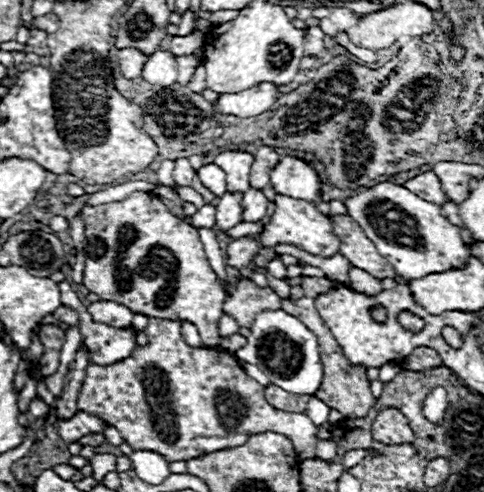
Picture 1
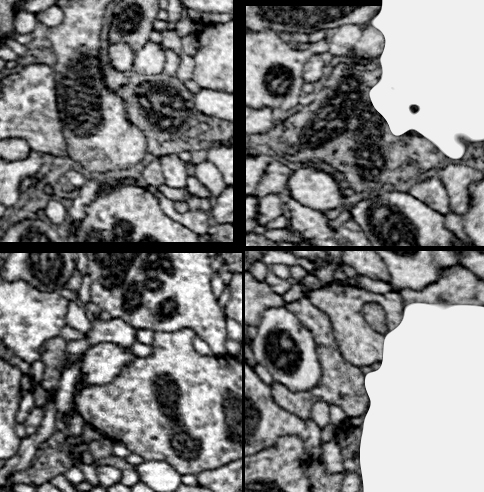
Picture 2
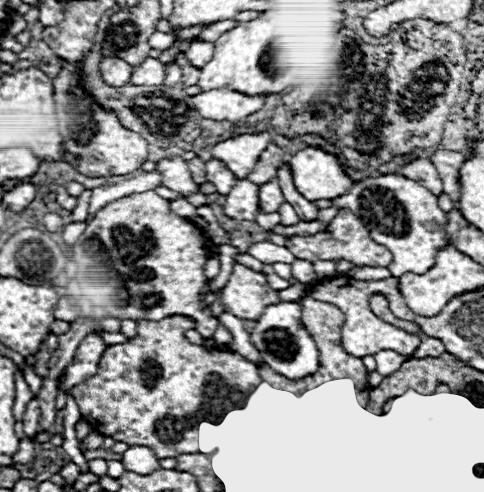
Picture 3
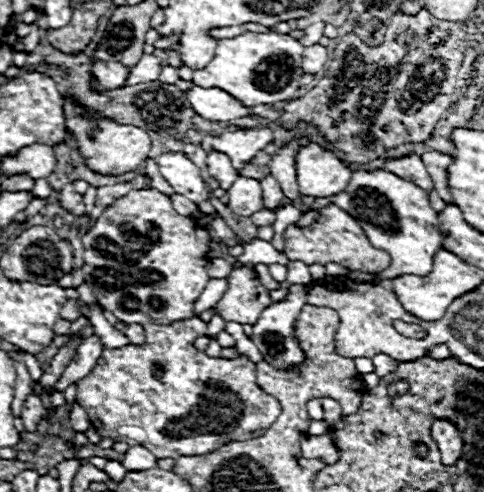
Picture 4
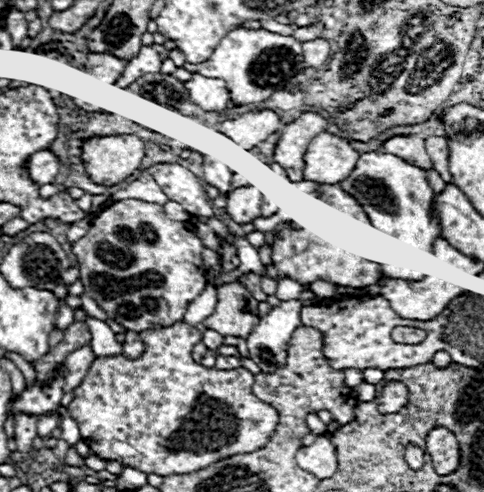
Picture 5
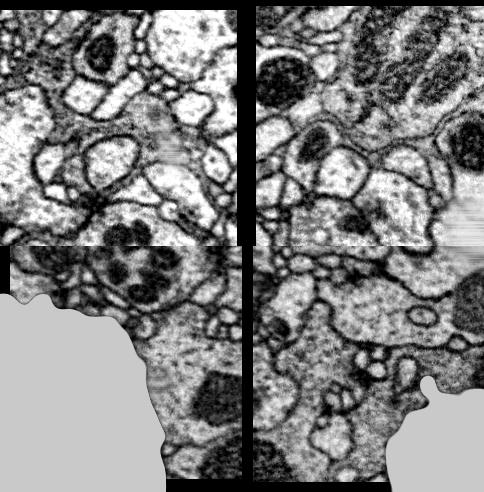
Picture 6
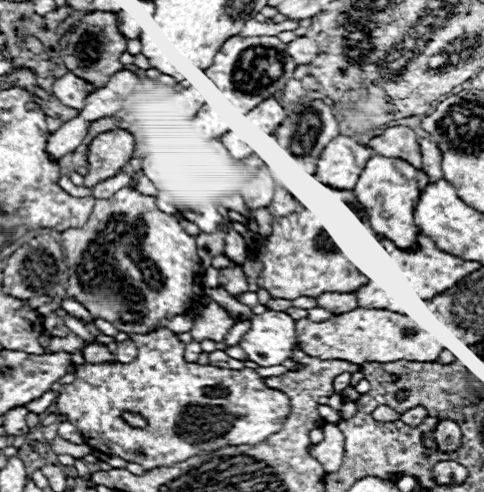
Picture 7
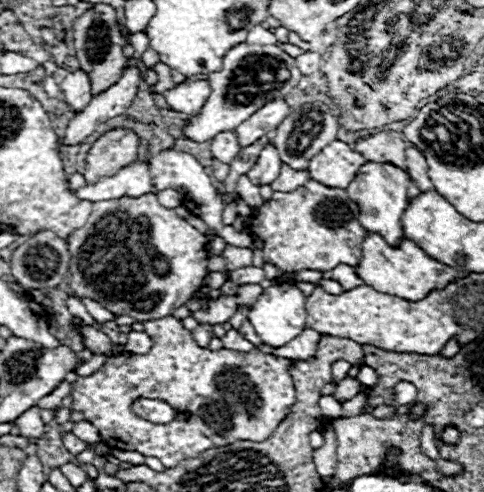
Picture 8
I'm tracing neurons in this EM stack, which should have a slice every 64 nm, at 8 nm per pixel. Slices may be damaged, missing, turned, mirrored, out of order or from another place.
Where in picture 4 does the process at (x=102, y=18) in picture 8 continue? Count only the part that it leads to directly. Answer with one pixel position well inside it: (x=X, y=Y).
(x=124, y=41)

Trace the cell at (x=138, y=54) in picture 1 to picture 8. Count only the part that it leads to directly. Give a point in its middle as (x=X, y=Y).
(x=76, y=88)

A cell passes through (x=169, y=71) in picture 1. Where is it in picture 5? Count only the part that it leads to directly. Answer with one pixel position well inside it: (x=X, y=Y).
(x=150, y=61)

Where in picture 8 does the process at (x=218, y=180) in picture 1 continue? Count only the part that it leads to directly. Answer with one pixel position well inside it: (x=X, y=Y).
(x=225, y=146)

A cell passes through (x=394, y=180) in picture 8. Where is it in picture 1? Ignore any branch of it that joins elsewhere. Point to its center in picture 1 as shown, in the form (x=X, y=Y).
(x=411, y=233)

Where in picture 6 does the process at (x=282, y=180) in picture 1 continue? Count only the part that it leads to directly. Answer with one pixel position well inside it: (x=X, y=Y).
(x=342, y=174)

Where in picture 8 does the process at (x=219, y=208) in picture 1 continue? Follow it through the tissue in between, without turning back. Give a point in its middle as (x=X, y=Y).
(x=267, y=171)

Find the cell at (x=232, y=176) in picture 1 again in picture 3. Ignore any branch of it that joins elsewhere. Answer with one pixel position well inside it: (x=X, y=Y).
(x=241, y=153)

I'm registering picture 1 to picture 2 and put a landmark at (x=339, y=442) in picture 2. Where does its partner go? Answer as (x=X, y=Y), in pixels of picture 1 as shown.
(x=335, y=442)

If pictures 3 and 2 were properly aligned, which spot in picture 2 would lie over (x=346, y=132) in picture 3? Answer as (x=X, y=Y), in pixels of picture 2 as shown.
(x=349, y=150)

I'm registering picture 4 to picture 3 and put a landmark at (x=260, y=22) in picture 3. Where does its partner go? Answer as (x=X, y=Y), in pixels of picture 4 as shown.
(x=261, y=34)

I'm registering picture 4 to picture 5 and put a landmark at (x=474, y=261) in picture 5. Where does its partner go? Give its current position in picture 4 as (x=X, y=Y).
(x=471, y=269)

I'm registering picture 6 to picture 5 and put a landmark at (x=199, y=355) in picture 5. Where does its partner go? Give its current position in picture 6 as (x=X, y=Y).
(x=212, y=332)

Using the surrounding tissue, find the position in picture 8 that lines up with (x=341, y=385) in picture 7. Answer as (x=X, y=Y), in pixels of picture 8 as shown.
(x=343, y=376)

